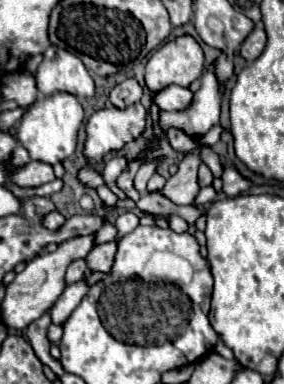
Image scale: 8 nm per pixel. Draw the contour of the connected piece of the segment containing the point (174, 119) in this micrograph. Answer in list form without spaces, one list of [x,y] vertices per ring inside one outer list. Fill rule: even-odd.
[[[209,66],[201,80],[201,90],[195,92],[195,98],[189,108],[179,112],[159,112],[159,128],[167,134],[169,128],[177,128],[191,138],[205,136],[215,122],[219,122],[219,106],[221,106],[221,86],[213,74],[213,66]]]

